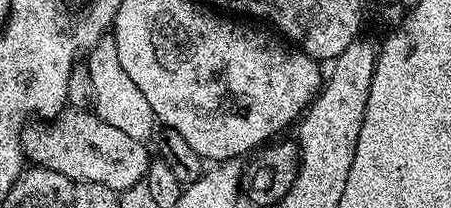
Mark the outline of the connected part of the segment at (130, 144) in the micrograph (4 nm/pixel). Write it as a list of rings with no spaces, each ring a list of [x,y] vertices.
[[[67,108],[53,119],[28,124],[23,128],[22,144],[23,157],[28,163],[44,166],[53,172],[61,172],[61,176],[69,176],[76,184],[81,182],[105,184],[105,188],[113,188],[116,192],[122,192],[133,188],[147,177],[149,155],[143,147],[146,145],[140,139],[125,136],[125,132],[113,128],[113,124],[105,124],[105,120],[101,120],[98,114],[91,110]]]

